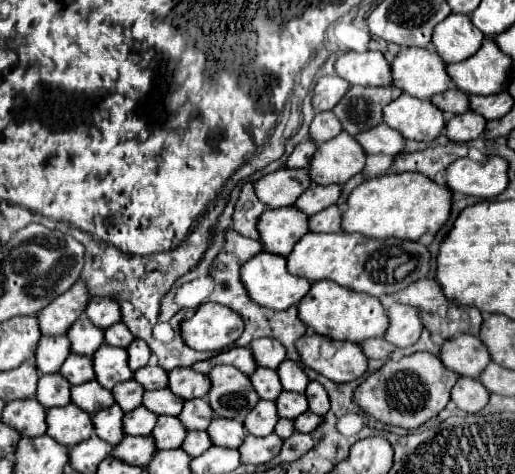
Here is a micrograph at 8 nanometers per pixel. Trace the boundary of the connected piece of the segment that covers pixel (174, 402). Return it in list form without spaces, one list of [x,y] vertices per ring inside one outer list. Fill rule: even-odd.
[[[169,388],[165,390],[151,390],[145,392],[143,396],[143,406],[149,408],[155,414],[169,414],[169,416],[179,416],[183,410],[183,398],[173,396]]]

